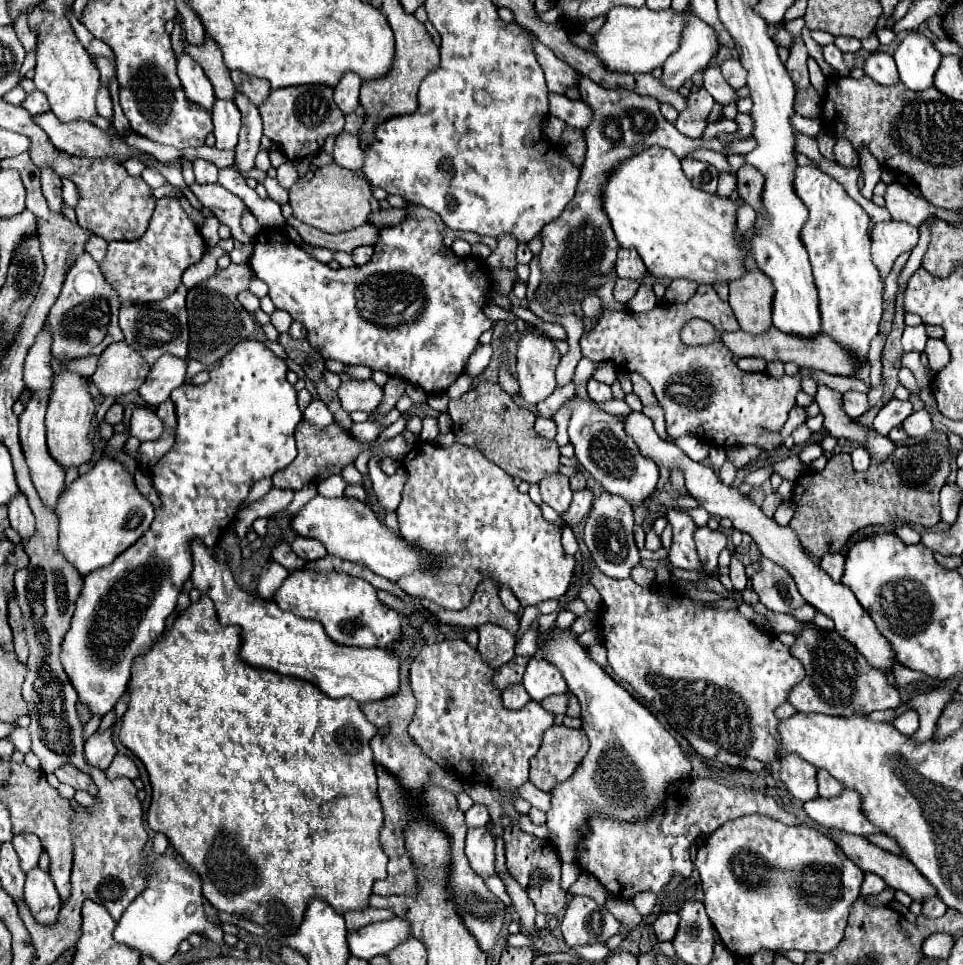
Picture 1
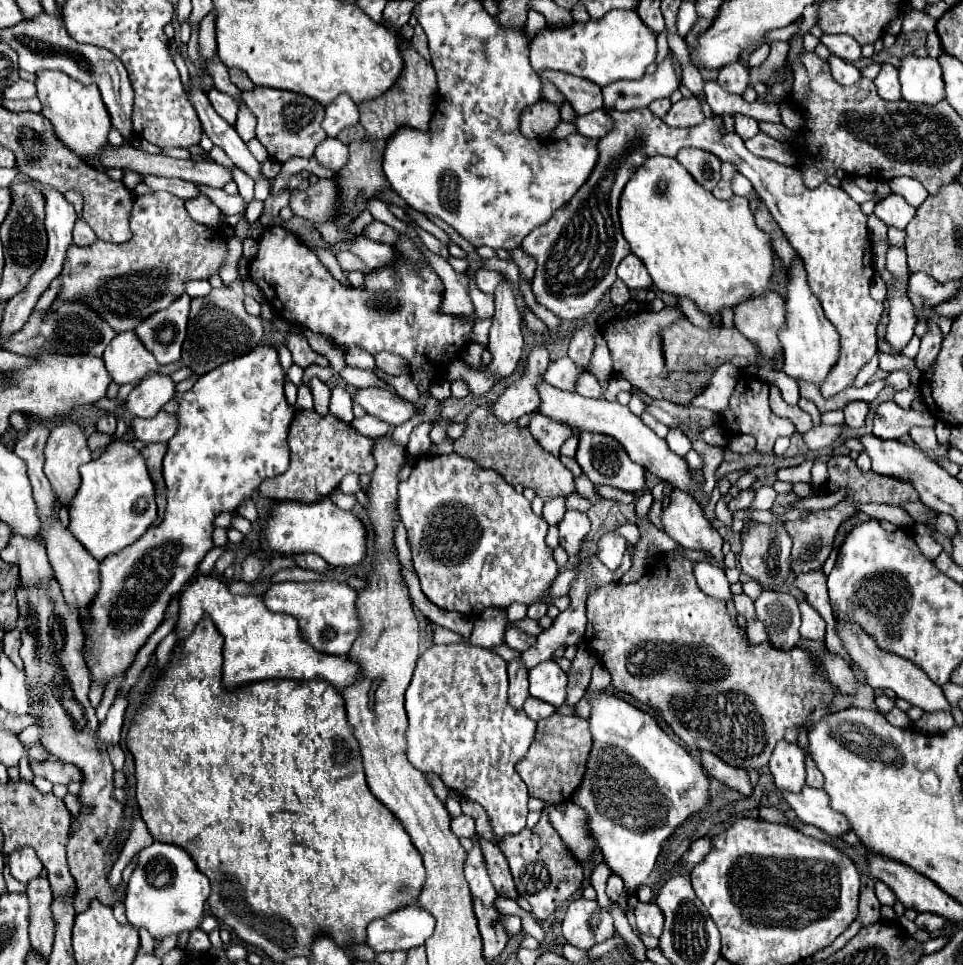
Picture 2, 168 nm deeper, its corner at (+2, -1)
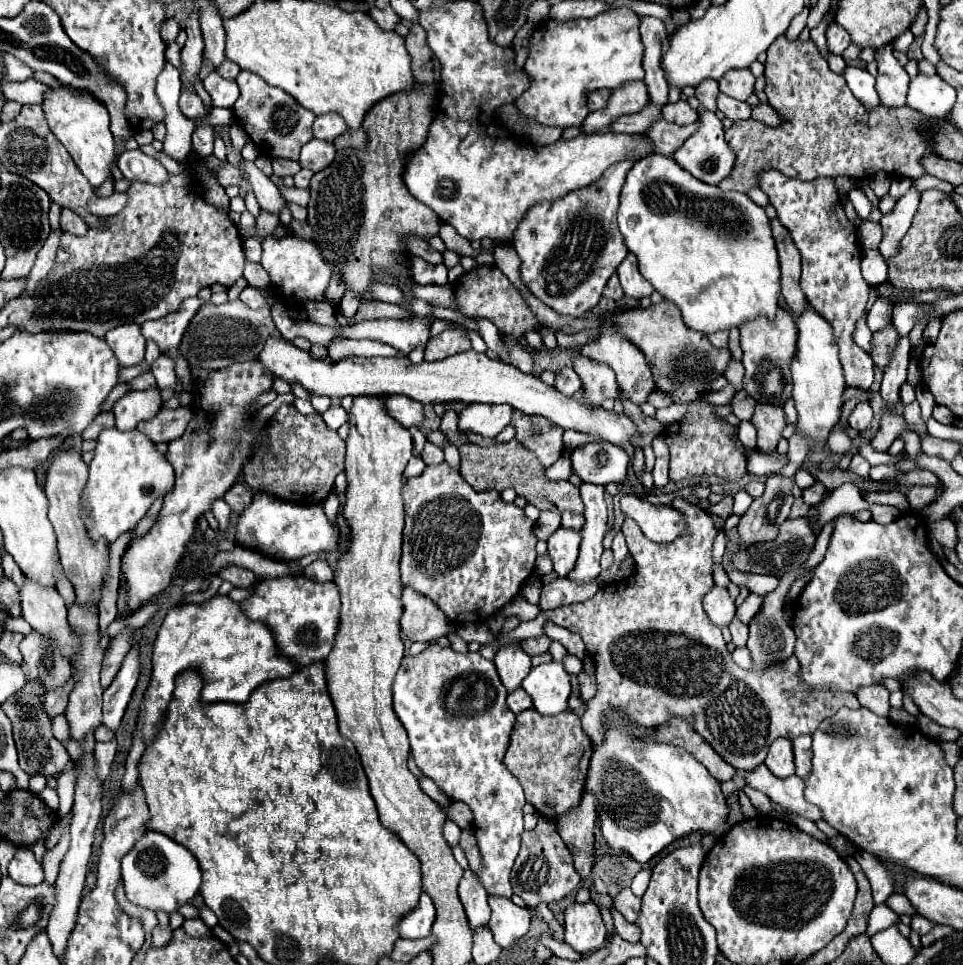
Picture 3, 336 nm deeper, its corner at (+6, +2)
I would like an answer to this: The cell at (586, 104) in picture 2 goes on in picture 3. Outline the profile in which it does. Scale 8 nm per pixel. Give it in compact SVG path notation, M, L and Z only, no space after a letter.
M598 89L598 91L590 93L590 95L588 95L588 109L590 109L590 111L602 109L602 107L606 105L606 101L608 101L610 95L612 95L610 89Z

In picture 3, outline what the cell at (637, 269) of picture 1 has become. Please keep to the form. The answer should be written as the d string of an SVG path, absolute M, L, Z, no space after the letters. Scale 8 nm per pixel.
M628 253L628 257L620 263L618 277L620 277L620 285L628 297L642 299L642 297L650 297L654 293L654 287L650 285L650 281L646 281L640 275L638 259L634 253Z

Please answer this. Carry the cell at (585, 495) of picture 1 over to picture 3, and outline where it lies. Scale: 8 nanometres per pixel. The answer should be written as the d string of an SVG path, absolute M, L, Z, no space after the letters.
M560 527L548 539L548 555L554 563L554 573L558 579L568 577L568 573L574 569L578 547L580 547L580 531L570 531Z

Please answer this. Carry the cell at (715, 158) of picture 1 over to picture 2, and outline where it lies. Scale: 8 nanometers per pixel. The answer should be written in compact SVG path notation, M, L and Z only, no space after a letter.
M734 174L734 178L732 178L732 190L734 190L734 194L746 196L746 198L750 198L754 194L752 184L742 174Z

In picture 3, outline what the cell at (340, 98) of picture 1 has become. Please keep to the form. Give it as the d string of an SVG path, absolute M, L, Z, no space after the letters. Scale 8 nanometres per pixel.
M326 113L322 117L316 117L314 121L314 137L322 139L322 141L334 141L336 137L340 137L348 127L344 123L342 117L338 117L336 113Z

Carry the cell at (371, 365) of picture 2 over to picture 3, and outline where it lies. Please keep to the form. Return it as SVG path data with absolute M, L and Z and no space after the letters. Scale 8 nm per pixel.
M346 291L344 299L340 301L340 307L342 307L342 311L344 311L346 317L354 317L354 313L358 309L358 301L356 301L356 297L350 291Z

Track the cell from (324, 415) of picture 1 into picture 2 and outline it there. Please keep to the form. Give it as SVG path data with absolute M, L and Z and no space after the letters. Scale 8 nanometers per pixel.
M312 378L310 390L312 390L312 396L314 396L314 410L318 414L326 416L328 414L328 402L330 402L330 388L322 380Z

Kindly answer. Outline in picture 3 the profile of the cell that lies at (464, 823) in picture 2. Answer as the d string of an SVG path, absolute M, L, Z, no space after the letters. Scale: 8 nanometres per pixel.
M446 821L444 827L442 827L442 835L446 839L448 845L458 845L458 839L460 839L460 827L454 825L454 821Z

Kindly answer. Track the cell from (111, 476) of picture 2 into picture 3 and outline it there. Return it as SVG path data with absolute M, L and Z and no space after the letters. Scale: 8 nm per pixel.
M116 427L102 431L90 463L90 479L84 489L84 523L90 537L106 537L110 543L116 541L144 517L154 499L166 495L172 487L174 469L146 435L136 429L116 431Z

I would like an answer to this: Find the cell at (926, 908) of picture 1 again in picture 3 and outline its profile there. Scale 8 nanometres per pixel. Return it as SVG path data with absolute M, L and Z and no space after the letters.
M914 915L914 917L912 917L912 925L910 925L910 929L916 931L918 935L926 935L932 927L934 927L934 923L928 921L926 917L922 917L922 915Z

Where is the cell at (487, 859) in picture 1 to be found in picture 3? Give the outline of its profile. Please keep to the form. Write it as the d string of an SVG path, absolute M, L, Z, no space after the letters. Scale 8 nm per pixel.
M466 869L460 887L458 887L458 897L464 905L470 929L476 931L478 927L486 927L490 921L490 907L488 907L488 893L486 889L478 883L474 873Z

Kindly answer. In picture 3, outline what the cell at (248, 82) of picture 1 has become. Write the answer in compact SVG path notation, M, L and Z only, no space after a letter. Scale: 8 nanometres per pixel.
M226 59L216 71L218 71L218 75L222 75L224 79L236 79L236 75L240 73L240 67L238 67L234 61Z

